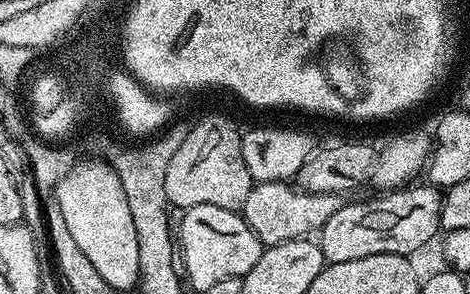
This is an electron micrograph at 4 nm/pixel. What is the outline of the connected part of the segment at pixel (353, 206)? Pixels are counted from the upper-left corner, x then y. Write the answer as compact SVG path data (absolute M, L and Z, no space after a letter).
M414 183L409 187L401 187L391 191L384 191L376 196L380 197L372 197L369 201L352 201L349 205L348 202L341 204L340 209L338 211L334 211L334 215L330 215L330 219L326 219L326 223L318 231L318 244L327 264L333 265L334 263L346 263L346 259L366 259L366 255L386 255L387 253L412 255L412 252L414 252L415 249L422 248L423 245L435 235L435 233L438 233L438 230L440 229L440 198L442 196L439 188L431 187L426 183Z

